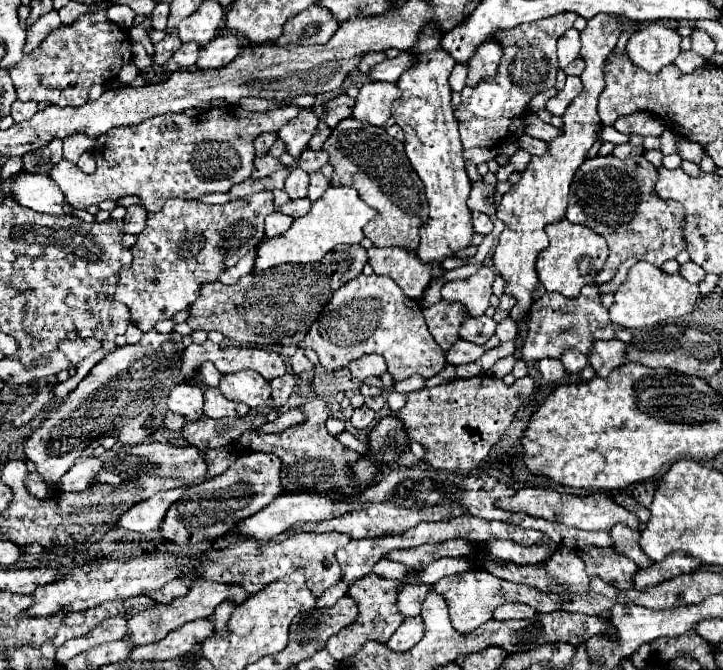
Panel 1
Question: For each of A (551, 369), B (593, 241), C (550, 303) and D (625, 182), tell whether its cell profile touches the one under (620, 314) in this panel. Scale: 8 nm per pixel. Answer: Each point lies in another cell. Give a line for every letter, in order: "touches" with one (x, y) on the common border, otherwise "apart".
A: apart
B: apart
C: touches (612, 320)
D: touches (648, 262)

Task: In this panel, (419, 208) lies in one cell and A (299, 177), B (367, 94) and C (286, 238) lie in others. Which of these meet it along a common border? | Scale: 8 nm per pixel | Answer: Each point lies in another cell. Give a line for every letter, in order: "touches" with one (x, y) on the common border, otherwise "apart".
A: apart
B: touches (367, 122)
C: touches (361, 200)

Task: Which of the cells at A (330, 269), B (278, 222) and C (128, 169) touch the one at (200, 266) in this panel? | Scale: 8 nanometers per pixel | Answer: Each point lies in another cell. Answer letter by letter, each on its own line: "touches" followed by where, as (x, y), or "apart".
A: touches (198, 291)
B: touches (264, 223)
C: touches (170, 198)

